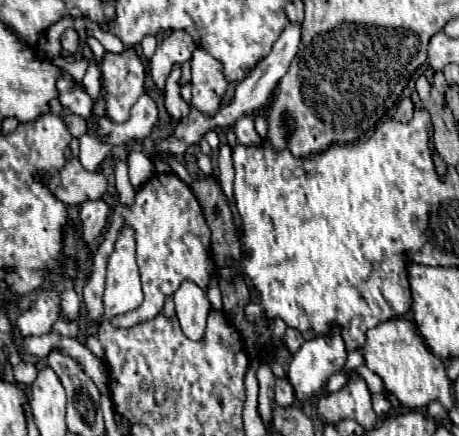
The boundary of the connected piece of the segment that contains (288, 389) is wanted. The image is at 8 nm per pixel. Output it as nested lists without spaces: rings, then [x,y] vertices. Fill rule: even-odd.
[[[287,377],[277,379],[277,385],[275,385],[275,401],[281,407],[289,407],[289,405],[295,403],[295,393],[293,393],[293,387],[291,387],[291,383],[289,383]]]

